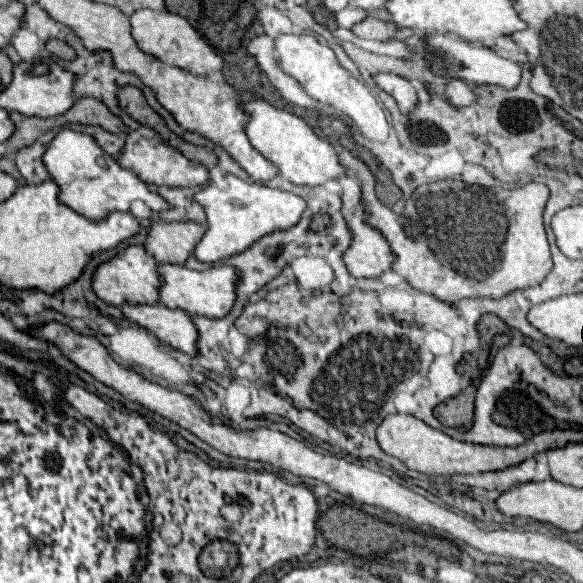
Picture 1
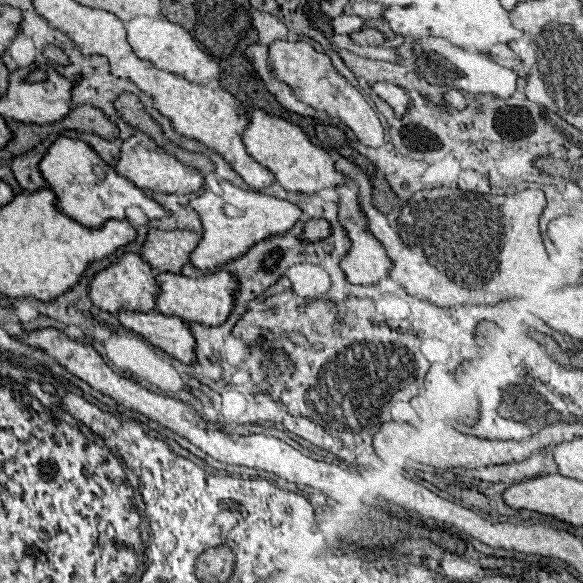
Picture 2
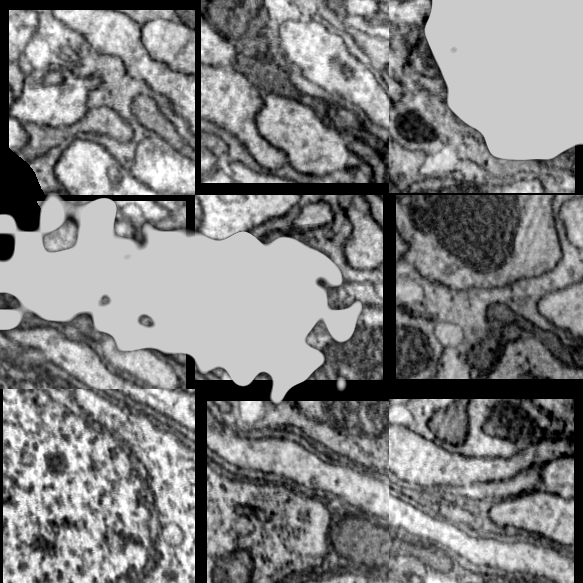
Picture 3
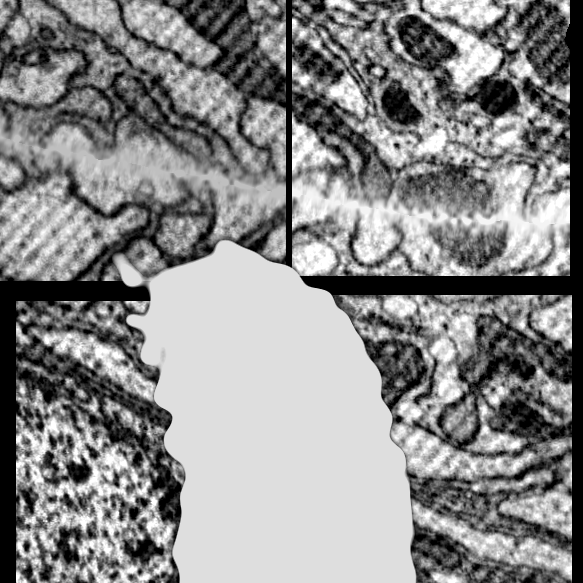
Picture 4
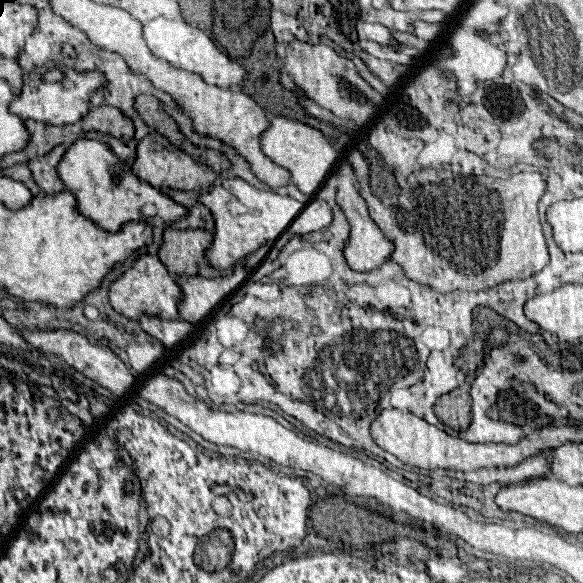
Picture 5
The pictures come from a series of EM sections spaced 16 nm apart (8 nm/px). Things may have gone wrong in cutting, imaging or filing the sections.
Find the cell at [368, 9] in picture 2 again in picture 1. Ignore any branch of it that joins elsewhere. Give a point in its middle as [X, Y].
[368, 2]

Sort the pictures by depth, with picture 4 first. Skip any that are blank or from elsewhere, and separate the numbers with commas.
4, 5, 3, 2, 1

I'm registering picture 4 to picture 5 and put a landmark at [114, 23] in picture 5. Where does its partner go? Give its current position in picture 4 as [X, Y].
[92, 4]

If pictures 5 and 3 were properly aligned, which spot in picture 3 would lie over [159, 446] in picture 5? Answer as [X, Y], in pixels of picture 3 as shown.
[175, 458]

